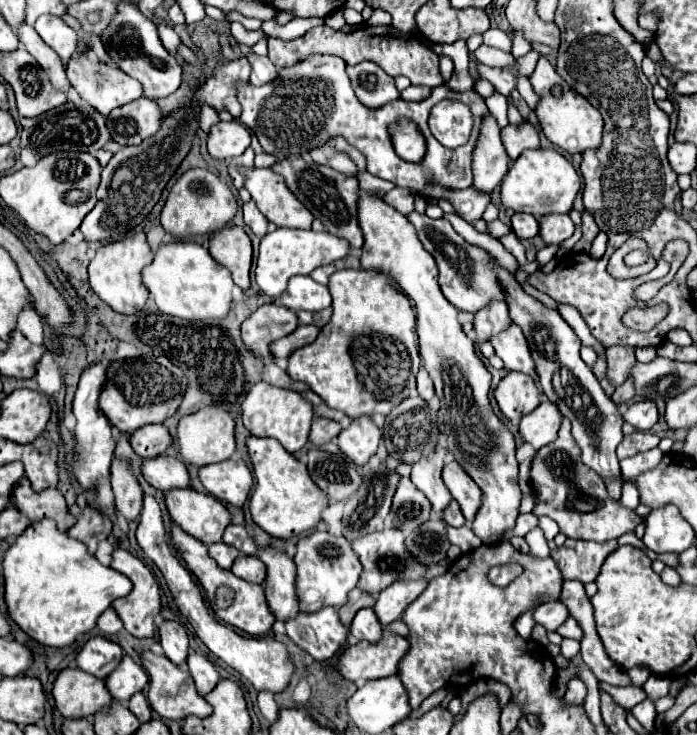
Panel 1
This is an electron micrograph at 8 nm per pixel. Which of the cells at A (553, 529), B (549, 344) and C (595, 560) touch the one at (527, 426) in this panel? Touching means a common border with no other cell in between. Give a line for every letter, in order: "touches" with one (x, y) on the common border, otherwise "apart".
A: apart
B: touches (556, 407)
C: apart

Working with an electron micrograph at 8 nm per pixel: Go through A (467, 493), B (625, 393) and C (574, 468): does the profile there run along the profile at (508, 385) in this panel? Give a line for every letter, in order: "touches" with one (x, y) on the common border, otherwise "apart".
A: apart
B: apart
C: apart

